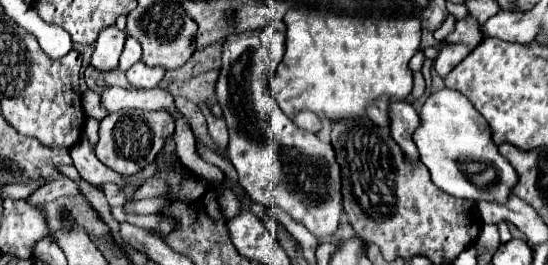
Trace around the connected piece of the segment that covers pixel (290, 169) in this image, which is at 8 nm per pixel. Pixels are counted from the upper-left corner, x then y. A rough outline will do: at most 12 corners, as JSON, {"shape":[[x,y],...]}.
{"shape":[[274,27],[226,37],[216,99],[254,203],[336,233],[334,147],[270,93]]}

